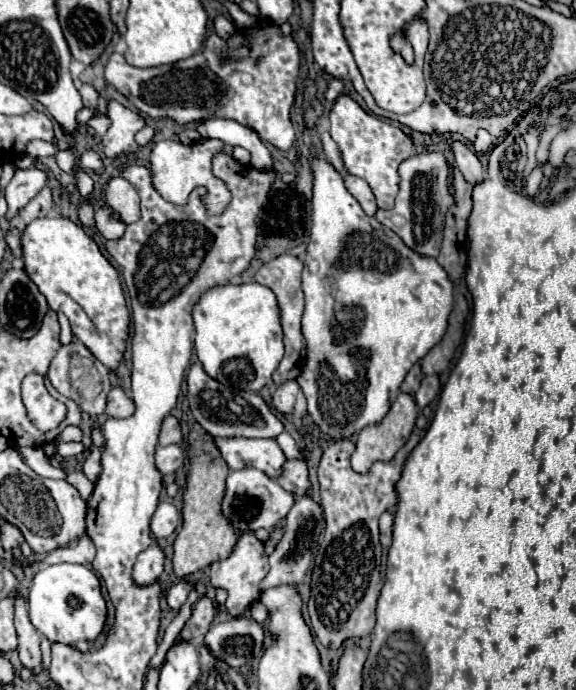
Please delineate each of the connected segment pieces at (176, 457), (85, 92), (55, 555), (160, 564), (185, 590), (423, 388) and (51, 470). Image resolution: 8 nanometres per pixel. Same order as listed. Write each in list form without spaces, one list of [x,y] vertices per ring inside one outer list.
[[[168,445],[168,447],[156,447],[156,469],[162,475],[174,473],[184,461],[182,449],[178,445]]]
[[[82,83],[78,91],[80,91],[80,95],[82,95],[84,107],[94,109],[94,115],[100,115],[100,111],[98,111],[98,97],[100,97],[100,93],[98,93],[92,85],[88,85],[88,83]]]
[[[82,535],[76,545],[68,545],[68,547],[60,547],[60,549],[52,551],[52,553],[44,559],[44,563],[46,563],[46,565],[52,565],[52,563],[62,563],[62,561],[66,561],[66,563],[90,565],[92,559],[94,559],[94,555],[96,555],[96,549],[94,549],[92,539],[90,539],[88,535]]]
[[[154,543],[138,555],[134,569],[132,569],[132,579],[138,587],[146,587],[146,585],[156,583],[162,571],[164,571],[164,553]]]
[[[178,581],[176,585],[172,585],[170,591],[166,593],[166,601],[168,601],[168,605],[170,605],[172,609],[178,611],[178,609],[184,605],[184,601],[186,601],[186,597],[188,597],[188,593],[190,593],[192,587],[194,587],[194,585],[188,583],[188,581]]]
[[[426,375],[422,379],[420,389],[414,393],[418,407],[426,407],[428,403],[432,403],[436,399],[438,391],[440,391],[440,379],[438,379],[438,375]]]
[[[26,447],[26,449],[20,449],[22,457],[26,459],[26,463],[30,463],[30,467],[42,475],[42,477],[52,477],[52,479],[66,479],[66,471],[60,469],[60,467],[52,467],[48,461],[46,461],[46,455],[40,447]]]

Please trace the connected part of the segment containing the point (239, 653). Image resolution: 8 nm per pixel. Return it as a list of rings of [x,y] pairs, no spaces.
[[[230,619],[212,625],[204,643],[216,659],[222,659],[232,669],[240,669],[262,653],[264,631],[254,619]]]

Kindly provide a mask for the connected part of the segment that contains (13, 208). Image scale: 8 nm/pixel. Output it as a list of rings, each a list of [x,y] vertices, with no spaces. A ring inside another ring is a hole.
[[[36,167],[16,169],[12,181],[8,183],[8,187],[4,191],[4,197],[8,203],[6,219],[12,219],[46,185],[46,181],[48,181],[46,173]]]

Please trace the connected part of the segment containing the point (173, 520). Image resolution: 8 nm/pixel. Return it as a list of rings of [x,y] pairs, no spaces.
[[[162,501],[162,503],[158,503],[158,507],[156,507],[154,515],[152,515],[150,531],[152,531],[154,537],[168,537],[168,535],[174,533],[178,523],[180,523],[178,509],[172,503]]]

